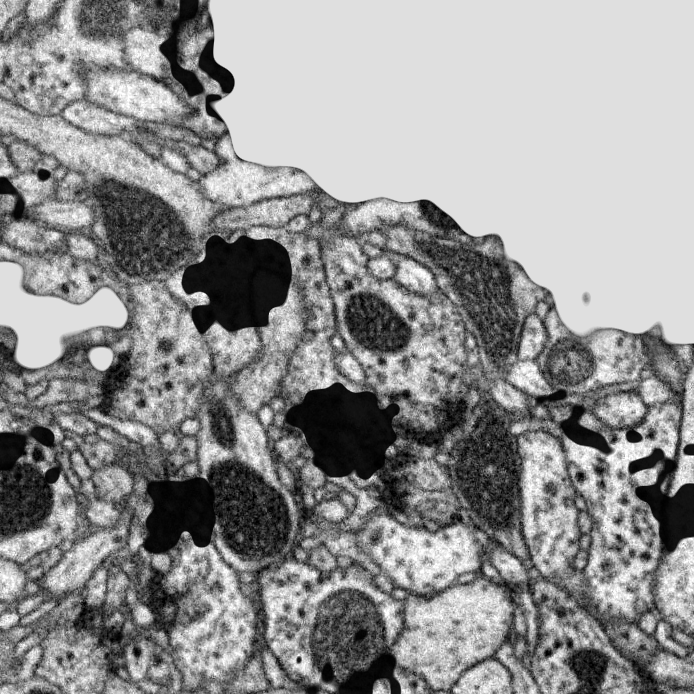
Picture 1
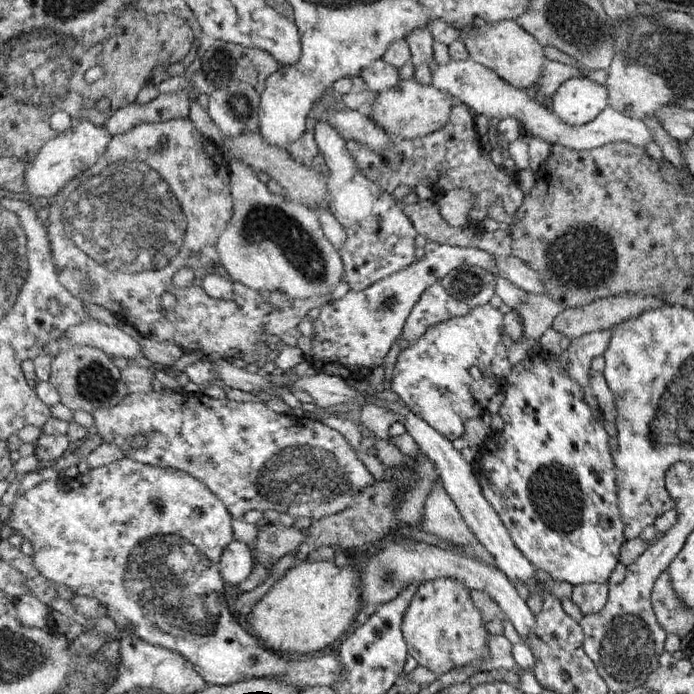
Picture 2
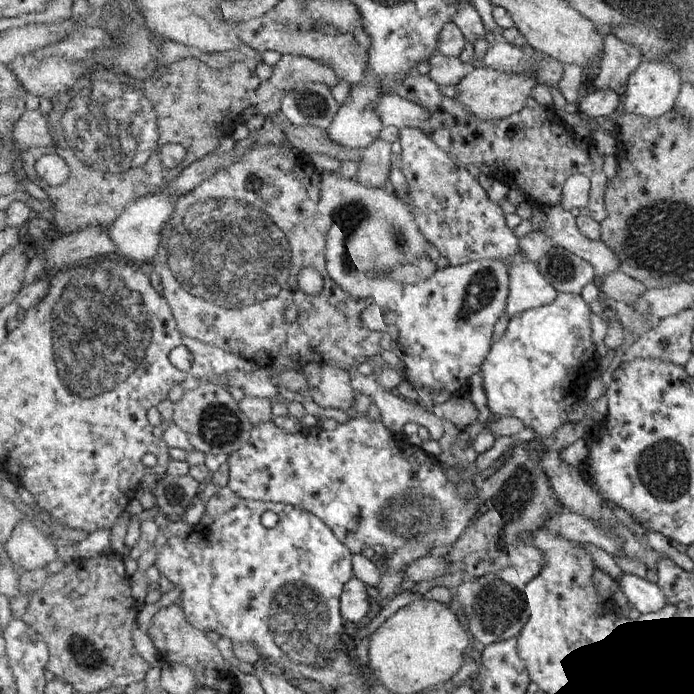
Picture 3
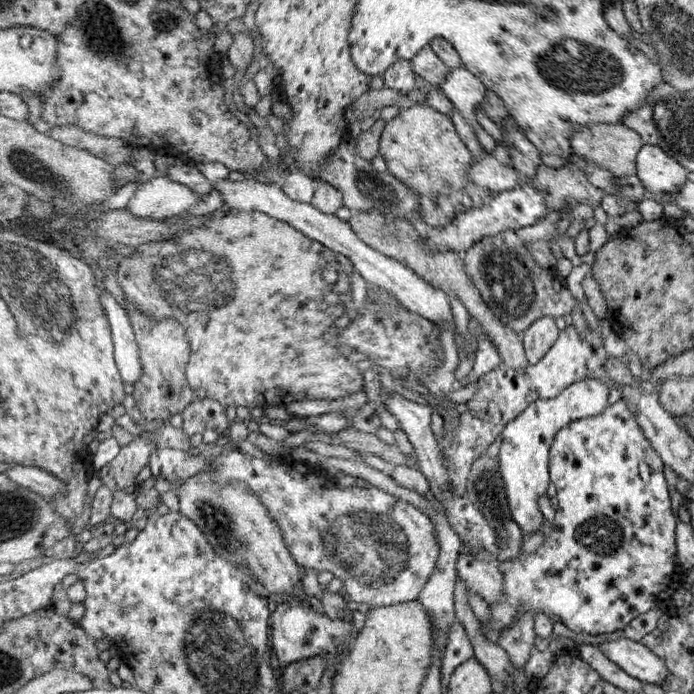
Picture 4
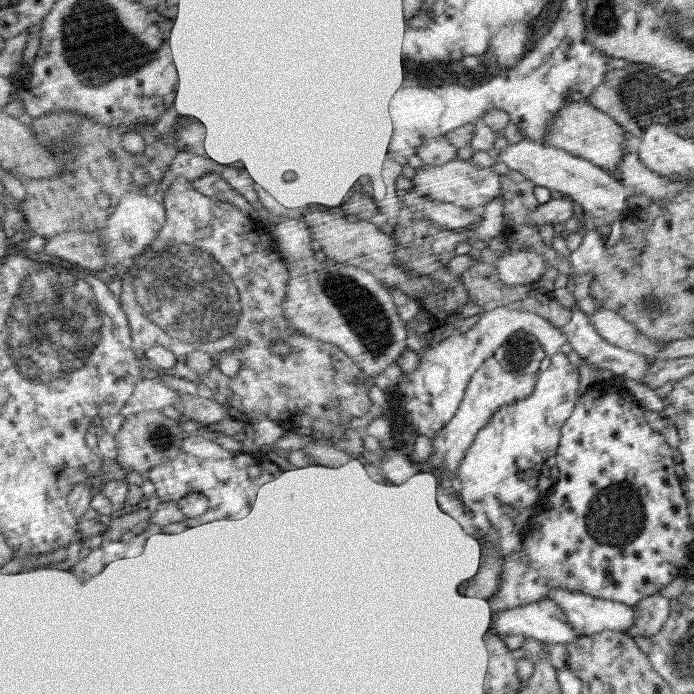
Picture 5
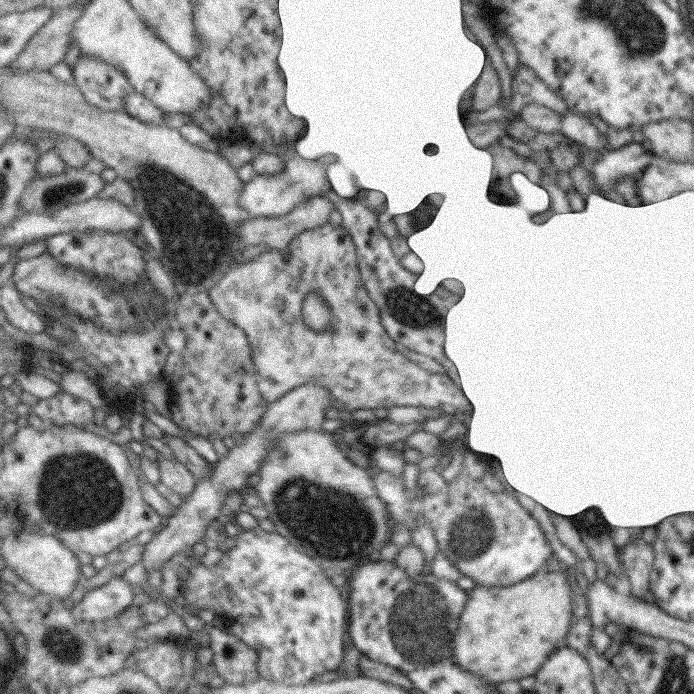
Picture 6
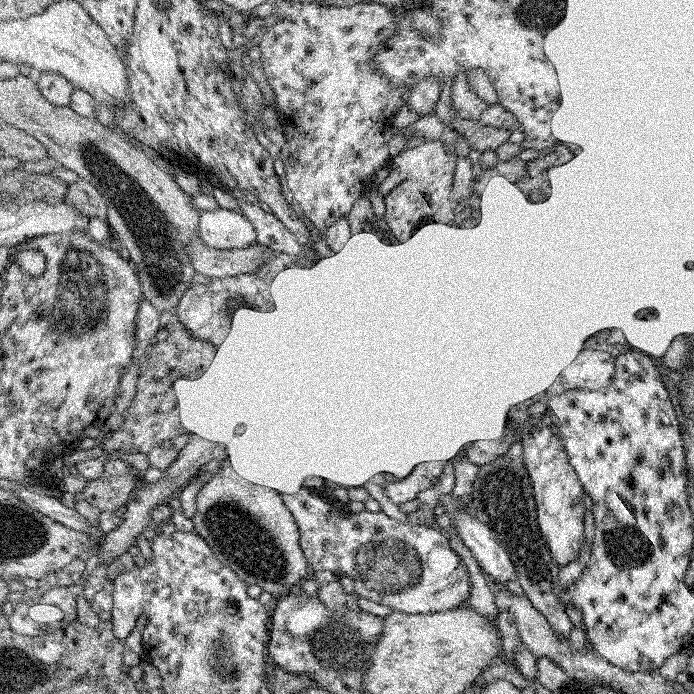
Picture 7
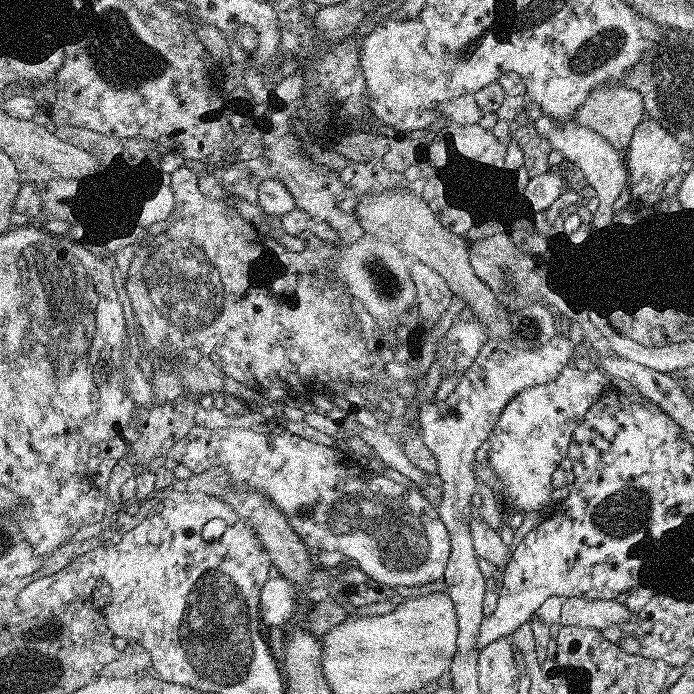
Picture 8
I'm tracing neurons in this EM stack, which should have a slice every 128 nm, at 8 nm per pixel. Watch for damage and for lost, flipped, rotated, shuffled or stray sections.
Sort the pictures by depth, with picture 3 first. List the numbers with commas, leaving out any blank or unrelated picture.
3, 2, 5, 8, 4, 7, 6, 1

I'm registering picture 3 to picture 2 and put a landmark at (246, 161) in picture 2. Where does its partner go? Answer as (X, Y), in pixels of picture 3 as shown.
(332, 158)

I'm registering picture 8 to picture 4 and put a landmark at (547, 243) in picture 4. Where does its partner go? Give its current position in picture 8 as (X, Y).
(539, 237)

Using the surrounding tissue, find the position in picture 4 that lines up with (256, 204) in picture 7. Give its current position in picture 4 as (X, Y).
(225, 170)

